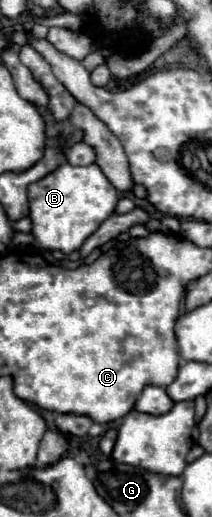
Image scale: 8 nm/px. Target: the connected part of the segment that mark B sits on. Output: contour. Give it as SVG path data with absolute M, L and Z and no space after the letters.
M70 163L58 165L56 171L48 173L40 181L28 185L28 203L30 203L30 219L32 219L32 235L34 235L34 247L38 251L62 251L72 253L80 249L80 245L96 231L96 227L114 213L114 207L118 203L118 191L112 187L112 183L106 179L106 175L100 171L98 165L88 167L74 167Z

